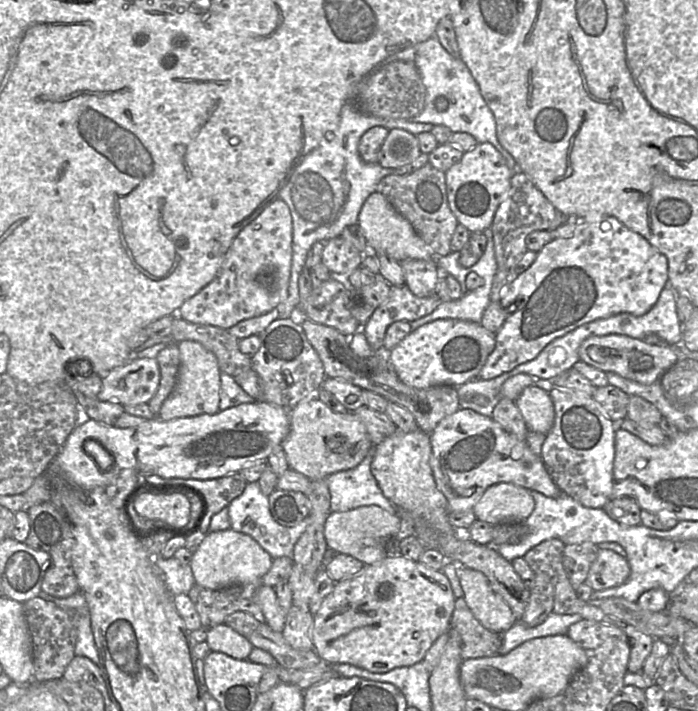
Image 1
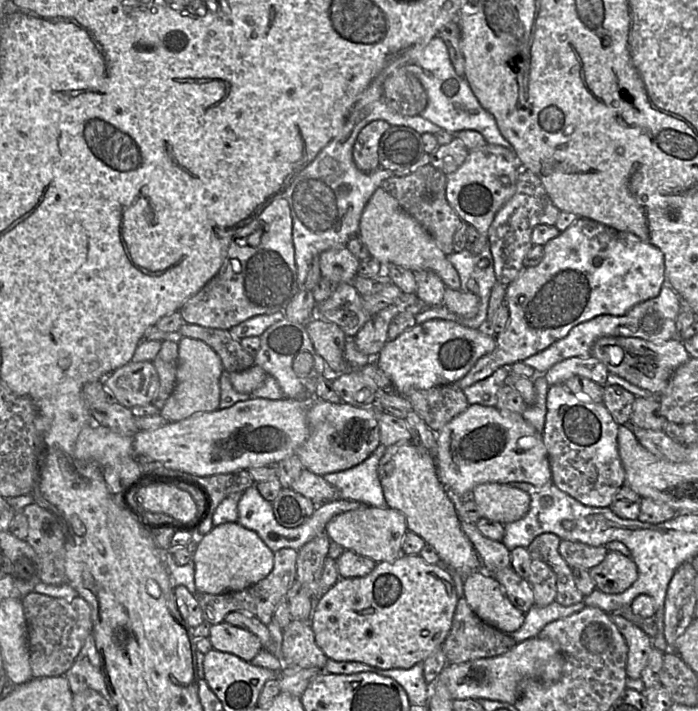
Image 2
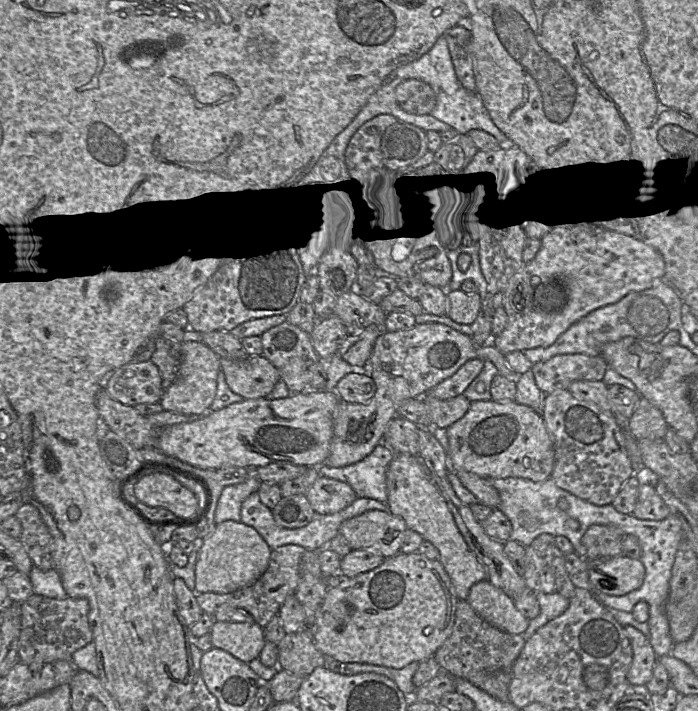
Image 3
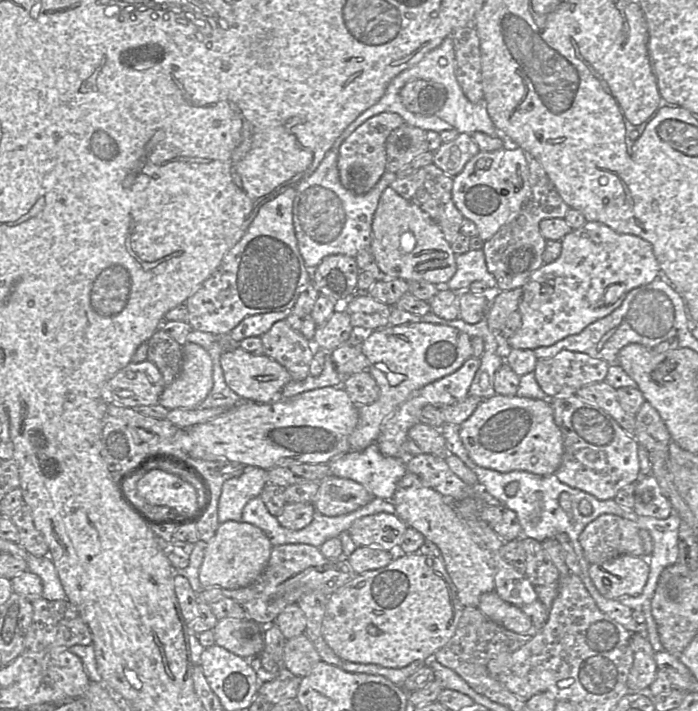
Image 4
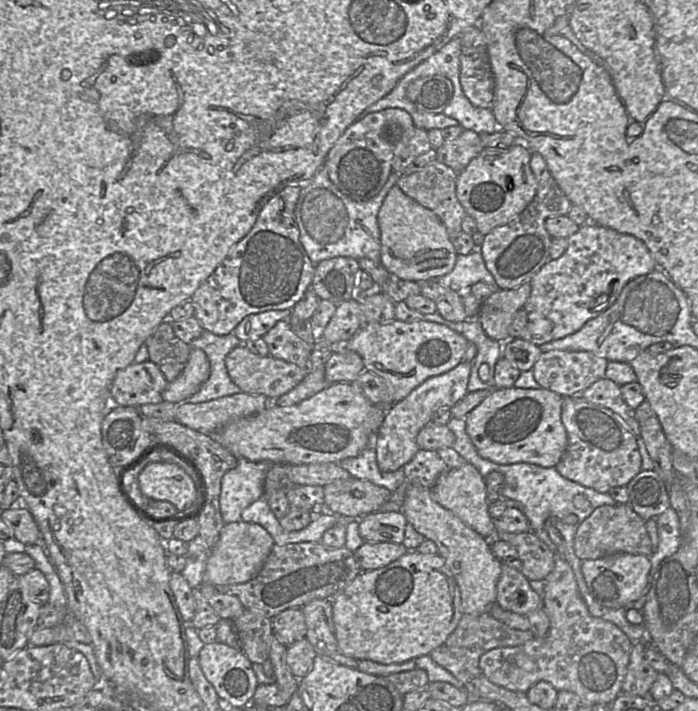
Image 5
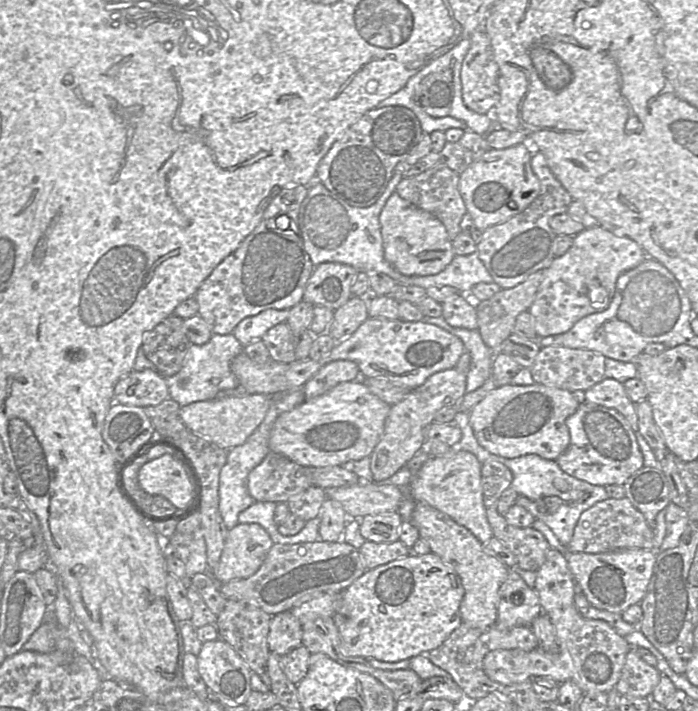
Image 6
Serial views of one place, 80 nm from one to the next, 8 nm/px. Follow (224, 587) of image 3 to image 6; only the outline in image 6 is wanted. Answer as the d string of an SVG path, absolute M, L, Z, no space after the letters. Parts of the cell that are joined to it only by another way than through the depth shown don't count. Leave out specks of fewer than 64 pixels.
M238 523L229 529L218 564L211 574L218 583L253 575L274 542L258 523Z

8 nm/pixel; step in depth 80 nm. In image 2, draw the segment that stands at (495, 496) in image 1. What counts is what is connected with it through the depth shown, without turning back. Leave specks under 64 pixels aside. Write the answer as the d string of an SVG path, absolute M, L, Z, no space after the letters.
M484 483L472 490L481 518L509 524L521 519L530 507L530 496L510 484Z

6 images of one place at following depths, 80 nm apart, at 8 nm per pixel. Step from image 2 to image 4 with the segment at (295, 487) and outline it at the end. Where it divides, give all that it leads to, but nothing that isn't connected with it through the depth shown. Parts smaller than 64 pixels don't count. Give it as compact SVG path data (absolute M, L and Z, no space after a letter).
M330 475L319 482L313 505L317 513L334 517L351 513L368 504L372 498L360 483Z

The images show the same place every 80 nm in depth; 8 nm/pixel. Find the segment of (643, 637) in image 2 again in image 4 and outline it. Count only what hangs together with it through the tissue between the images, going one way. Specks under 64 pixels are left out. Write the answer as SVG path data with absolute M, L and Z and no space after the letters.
M631 633L633 664L627 677L630 693L648 688L655 680L658 670L654 659L655 651L648 639L638 633Z

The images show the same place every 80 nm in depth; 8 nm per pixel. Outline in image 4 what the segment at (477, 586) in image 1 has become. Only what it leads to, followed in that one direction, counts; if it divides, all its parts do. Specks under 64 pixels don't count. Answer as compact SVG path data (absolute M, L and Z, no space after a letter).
M495 591L482 594L477 608L509 631L518 634L534 632L530 618L519 607L502 600Z

